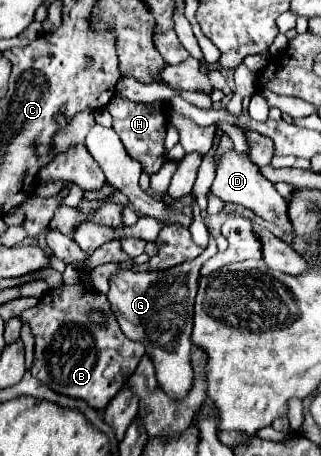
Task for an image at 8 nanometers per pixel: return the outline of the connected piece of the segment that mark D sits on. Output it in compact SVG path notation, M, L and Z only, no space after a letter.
M229 150L223 156L223 160L221 160L219 168L217 168L217 176L213 180L213 186L211 186L211 194L221 198L223 202L241 204L241 206L253 210L263 220L275 222L283 230L283 234L293 236L293 226L291 226L291 222L287 218L287 202L285 202L285 198L275 190L275 186L267 178L263 178L259 174L259 168L249 158L245 158L243 154L239 156L235 150Z

